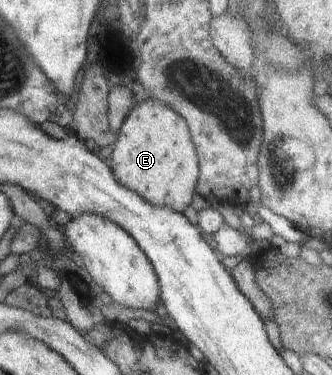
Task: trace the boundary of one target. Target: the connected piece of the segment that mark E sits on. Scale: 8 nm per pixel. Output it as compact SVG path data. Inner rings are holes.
M152 96L138 103L106 153L111 157L108 164L118 184L131 189L144 201L181 213L191 204L196 193L198 156L185 119L167 103Z

